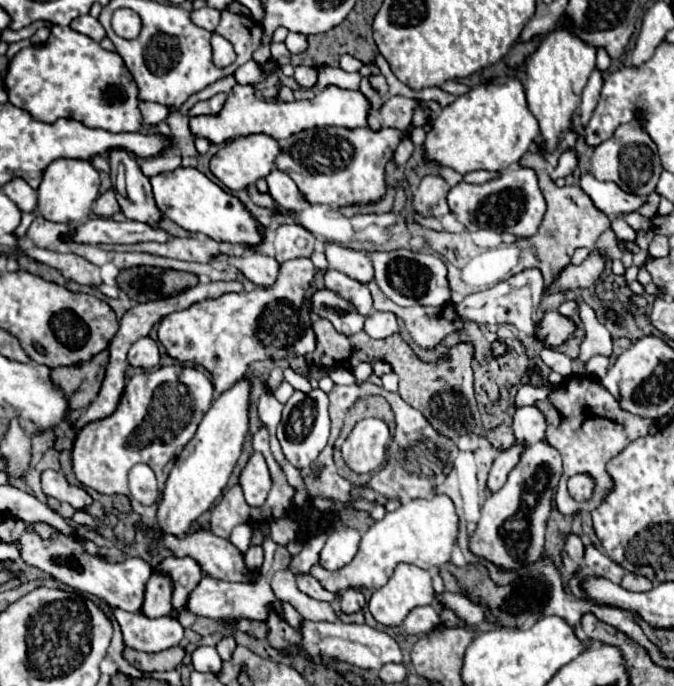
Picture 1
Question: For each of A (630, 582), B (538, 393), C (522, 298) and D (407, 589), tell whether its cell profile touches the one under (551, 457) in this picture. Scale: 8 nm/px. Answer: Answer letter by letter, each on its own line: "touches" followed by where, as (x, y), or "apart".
A: apart
B: apart
C: apart
D: apart

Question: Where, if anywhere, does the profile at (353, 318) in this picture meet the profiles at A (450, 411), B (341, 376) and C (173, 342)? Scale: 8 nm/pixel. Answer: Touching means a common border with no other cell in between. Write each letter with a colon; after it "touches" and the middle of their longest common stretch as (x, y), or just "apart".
A: touches (336, 329)
B: apart
C: touches (309, 303)

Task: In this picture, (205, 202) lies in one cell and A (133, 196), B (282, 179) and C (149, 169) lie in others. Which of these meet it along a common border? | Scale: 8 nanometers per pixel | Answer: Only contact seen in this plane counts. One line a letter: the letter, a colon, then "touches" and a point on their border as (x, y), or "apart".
A: touches (153, 197)
B: apart
C: touches (166, 172)

